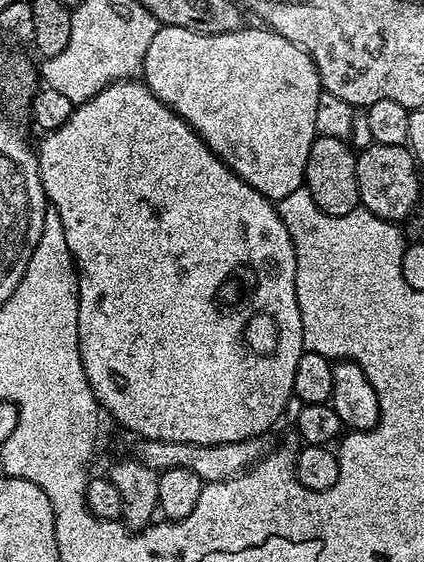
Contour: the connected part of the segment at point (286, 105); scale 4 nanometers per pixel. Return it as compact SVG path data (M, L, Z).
M161 25L155 35L155 39L151 39L151 47L147 47L143 80L145 86L168 109L173 109L190 127L197 131L207 143L207 147L211 147L214 155L231 171L235 171L235 175L239 175L239 179L243 179L243 183L255 187L255 191L259 191L264 197L268 197L270 201L276 203L283 200L287 195L291 195L291 191L304 186L307 155L311 155L313 140L319 136L316 127L316 112L323 90L319 79L319 71L315 67L311 55L307 55L305 49L300 49L298 45L291 43L291 39L283 39L283 35L279 35L274 29L268 27L260 28L248 29L248 27L242 27L230 33L200 33L199 31L191 31L187 27Z

